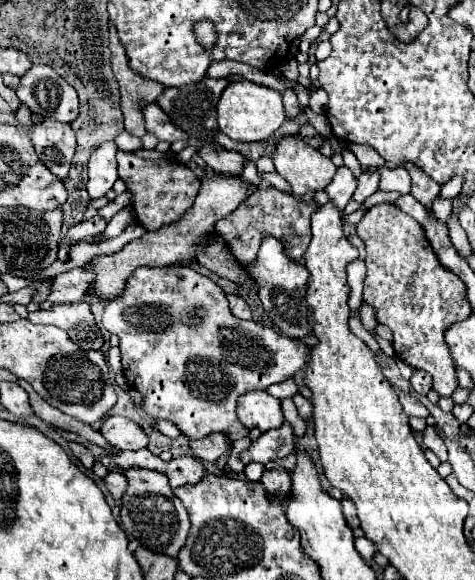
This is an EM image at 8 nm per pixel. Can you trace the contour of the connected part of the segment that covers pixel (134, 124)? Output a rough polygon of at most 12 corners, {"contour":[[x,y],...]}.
{"contour":[[109,21],[111,67],[131,135],[143,137],[139,101],[155,101],[159,81],[133,73],[117,29]]}

